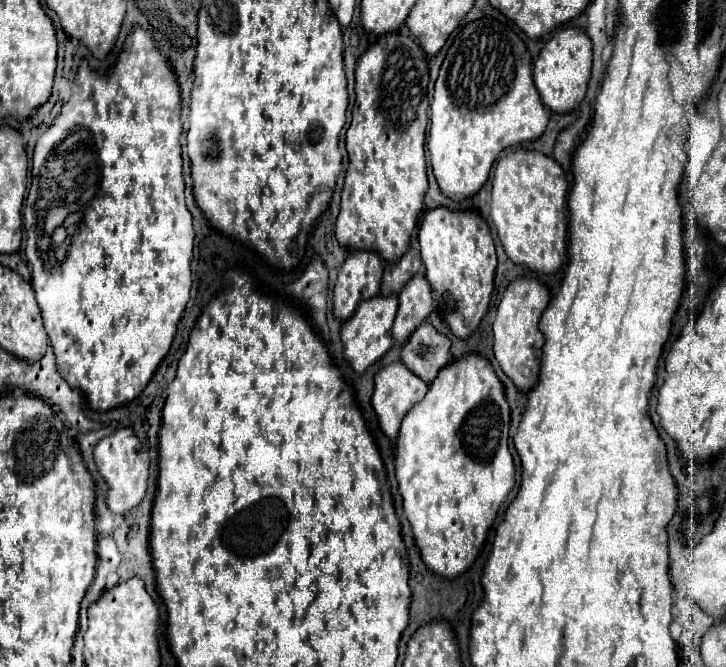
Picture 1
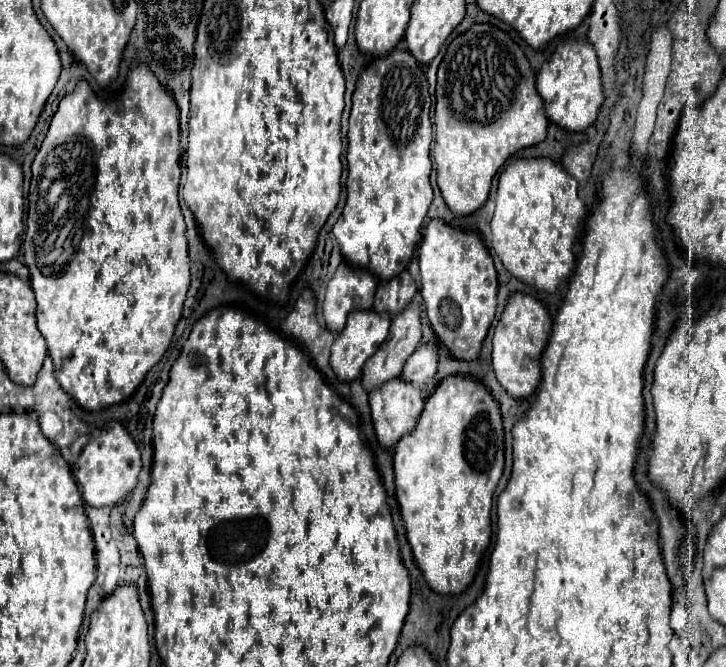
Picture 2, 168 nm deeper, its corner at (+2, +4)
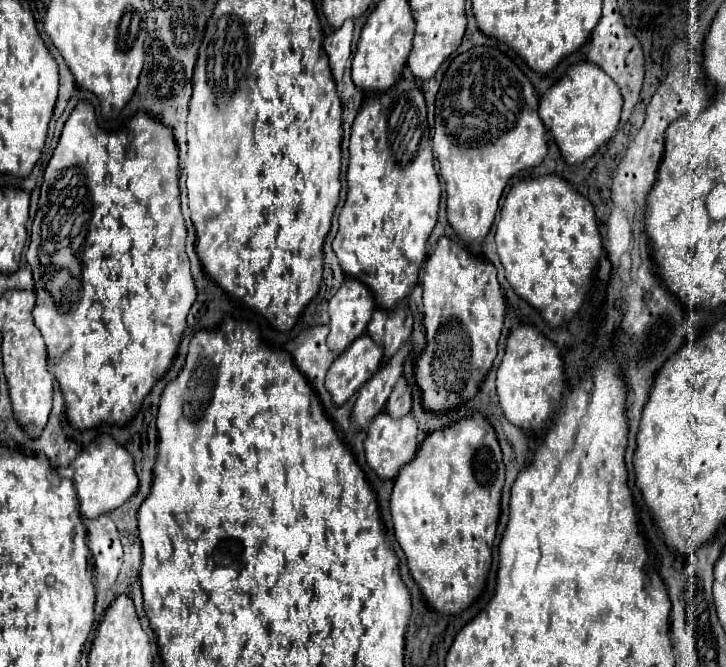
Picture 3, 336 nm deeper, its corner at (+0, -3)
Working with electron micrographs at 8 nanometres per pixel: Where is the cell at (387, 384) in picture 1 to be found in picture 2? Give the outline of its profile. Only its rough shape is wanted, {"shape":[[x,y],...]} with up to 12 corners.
{"shape":[[400,377],[370,393],[380,445],[394,447],[424,407]]}

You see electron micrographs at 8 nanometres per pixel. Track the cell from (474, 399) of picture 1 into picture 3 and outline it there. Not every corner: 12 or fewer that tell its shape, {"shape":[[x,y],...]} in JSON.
{"shape":[[482,416],[432,432],[390,512],[426,604],[484,590],[504,464]]}

